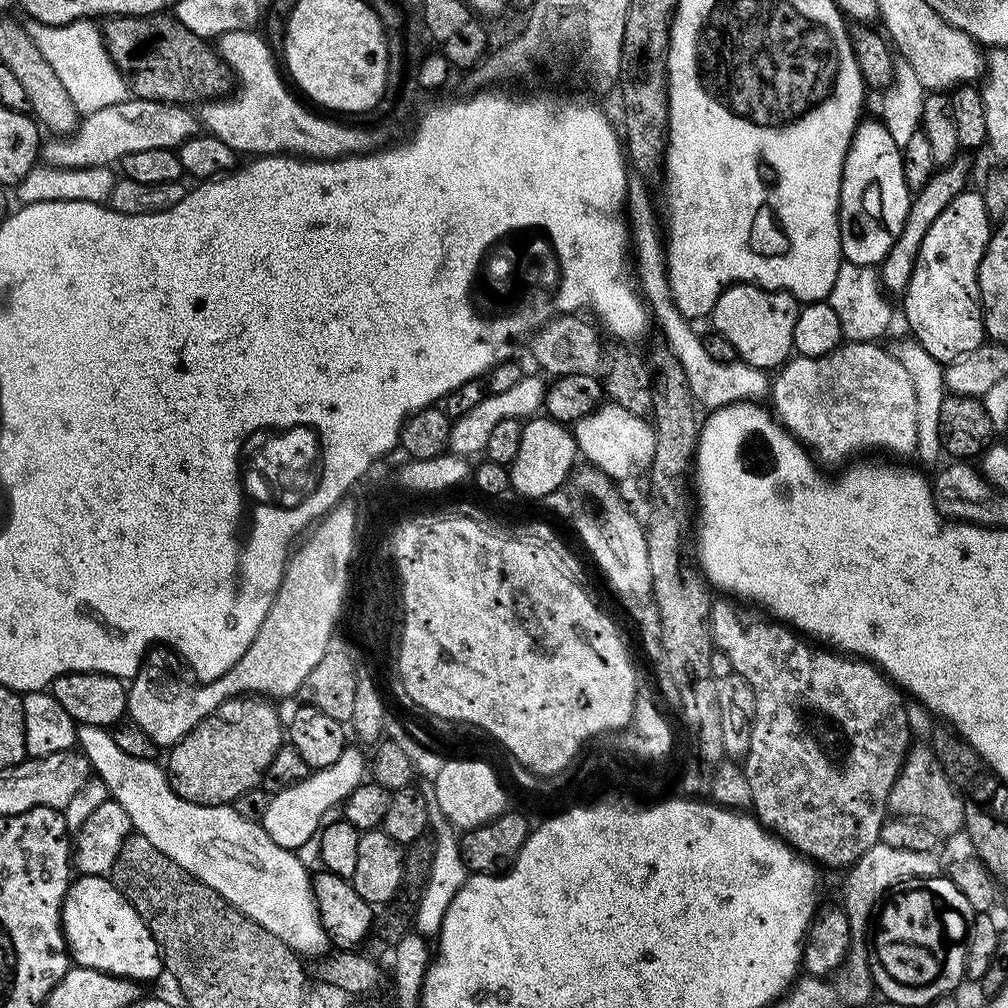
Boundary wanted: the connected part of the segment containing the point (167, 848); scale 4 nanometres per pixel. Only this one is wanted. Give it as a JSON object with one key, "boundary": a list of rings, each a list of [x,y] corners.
{"boundary":[[[79,725],[76,729],[76,742],[79,751],[88,760],[89,769],[108,787],[109,797],[116,800],[122,810],[126,810],[126,818],[130,818],[133,829],[139,835],[150,838],[150,843],[158,846],[158,850],[162,850],[166,858],[178,862],[184,872],[191,873],[210,886],[228,904],[234,905],[252,923],[269,930],[297,955],[307,958],[318,955],[321,957],[327,953],[330,945],[317,906],[313,902],[311,875],[295,851],[275,844],[259,821],[242,818],[233,805],[208,807],[186,802],[186,798],[178,798],[178,794],[174,794],[170,786],[167,771],[161,765],[159,768],[156,760],[130,758],[130,754],[125,754],[114,743],[109,729]]]}

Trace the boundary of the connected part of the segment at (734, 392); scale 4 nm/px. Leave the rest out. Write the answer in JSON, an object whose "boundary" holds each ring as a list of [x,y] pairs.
{"boundary":[[[640,177],[629,179],[628,194],[625,200],[626,218],[630,231],[630,242],[634,255],[634,270],[639,291],[650,309],[653,319],[656,320],[665,338],[665,345],[678,358],[679,364],[686,374],[688,388],[692,392],[693,399],[708,410],[723,408],[728,404],[736,404],[738,401],[759,401],[770,390],[769,375],[760,368],[752,367],[741,360],[733,362],[718,362],[708,356],[705,351],[701,335],[696,334],[693,323],[681,314],[674,305],[672,287],[667,276],[666,248],[660,233],[656,230],[654,210],[648,194],[649,188]]]}

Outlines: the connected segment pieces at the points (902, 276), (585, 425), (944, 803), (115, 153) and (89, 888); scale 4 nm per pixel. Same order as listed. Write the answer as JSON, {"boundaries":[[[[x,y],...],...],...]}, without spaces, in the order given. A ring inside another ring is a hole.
{"boundaries":[[[[958,158],[949,165],[937,169],[923,189],[915,193],[913,200],[909,203],[906,222],[903,224],[902,233],[898,236],[898,242],[891,247],[890,254],[880,265],[882,287],[889,295],[900,296],[907,291],[914,266],[917,264],[918,250],[921,248],[922,240],[930,230],[930,226],[934,224],[935,218],[942,214],[946,206],[958,194],[967,189],[969,174],[969,164],[964,161],[964,158]]],[[[603,403],[589,415],[573,423],[577,451],[589,465],[604,472],[613,481],[621,482],[637,469],[644,471],[652,464],[656,449],[655,427],[643,416],[630,413],[625,407]]],[[[928,746],[909,747],[908,757],[900,768],[898,778],[888,795],[888,812],[896,818],[907,818],[917,822],[923,822],[930,828],[935,828],[941,837],[947,838],[951,832],[960,832],[964,827],[964,800],[958,788],[950,778],[943,772],[943,766],[939,764],[938,758]]],[[[129,98],[103,110],[87,113],[77,123],[75,132],[49,139],[42,148],[45,165],[56,169],[94,168],[115,165],[126,154],[137,150],[179,149],[191,136],[197,135],[198,120],[182,104]]],[[[80,874],[69,883],[60,911],[60,925],[64,928],[64,940],[68,943],[71,959],[79,967],[102,970],[137,982],[162,976],[160,947],[156,945],[146,922],[142,922],[134,906],[130,906],[107,875]]]]}

